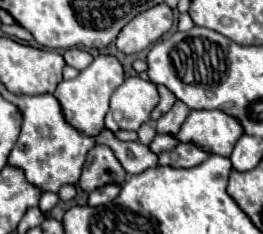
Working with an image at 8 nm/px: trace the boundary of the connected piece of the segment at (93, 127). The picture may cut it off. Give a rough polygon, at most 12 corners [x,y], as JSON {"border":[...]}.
{"border":[[97,56],[55,96],[85,134],[103,128],[109,98],[123,84],[121,62]]}

